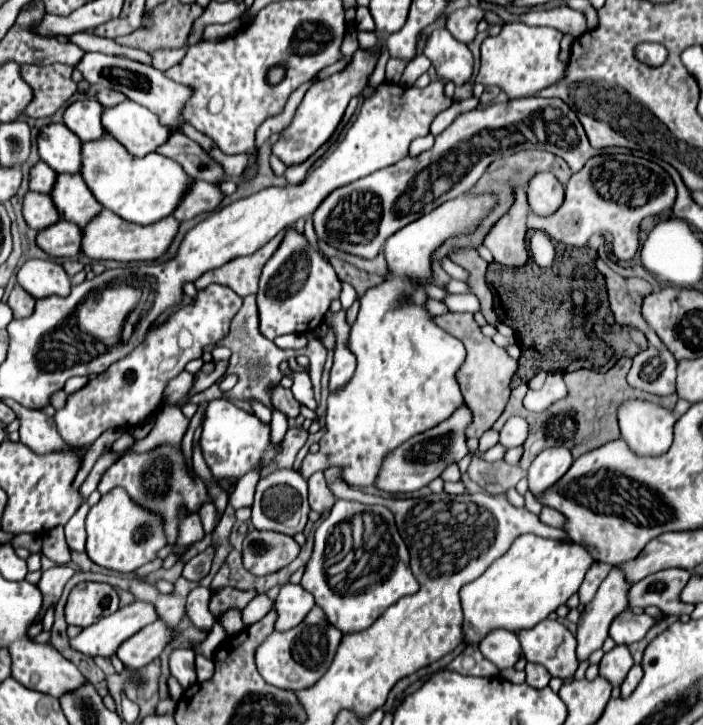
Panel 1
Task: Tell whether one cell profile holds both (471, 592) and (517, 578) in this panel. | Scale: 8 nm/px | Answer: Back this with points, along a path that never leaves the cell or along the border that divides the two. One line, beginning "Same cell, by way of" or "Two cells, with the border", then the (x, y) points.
Same cell, by way of (494, 589)

